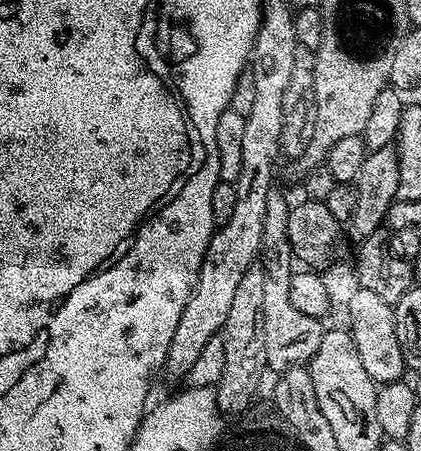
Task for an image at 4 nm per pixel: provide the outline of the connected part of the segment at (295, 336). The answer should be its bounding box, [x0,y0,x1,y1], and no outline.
[263,262,326,374]

